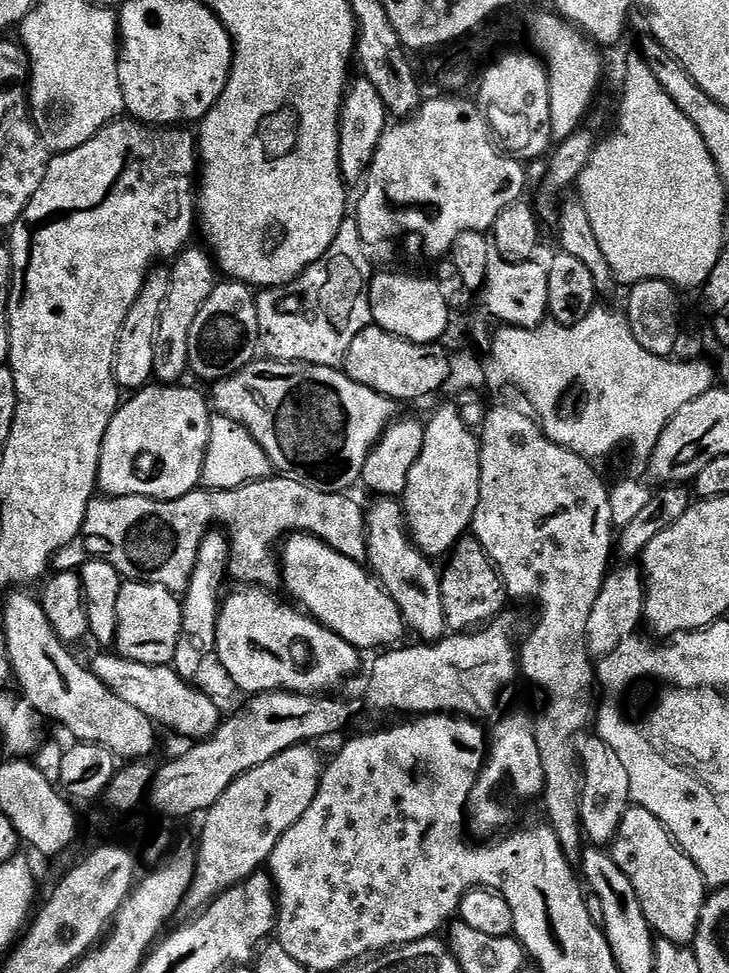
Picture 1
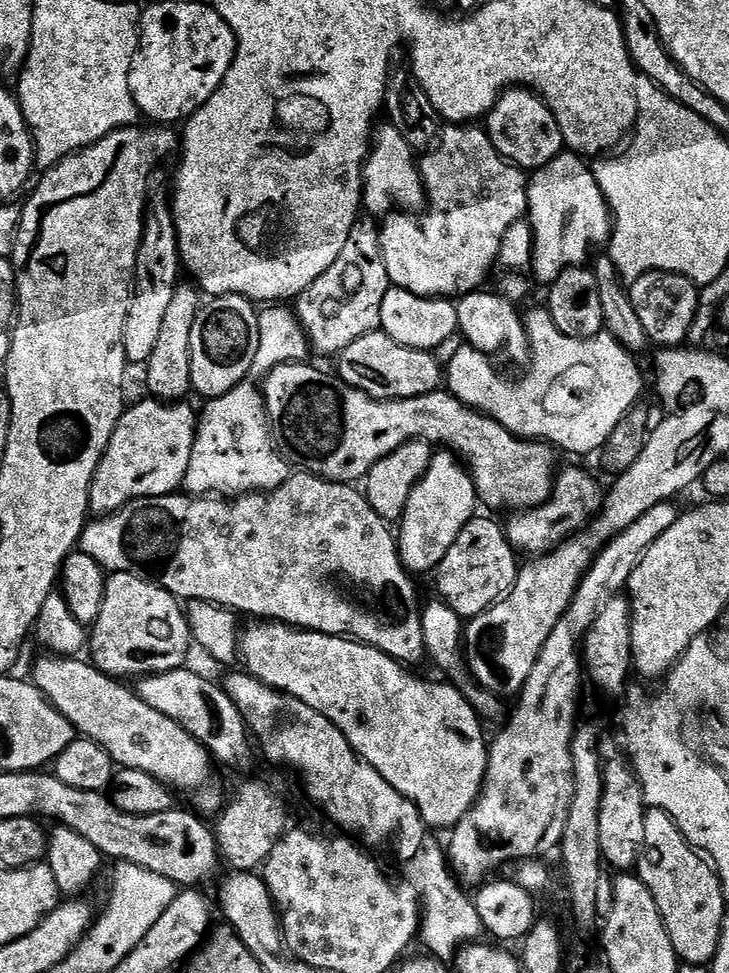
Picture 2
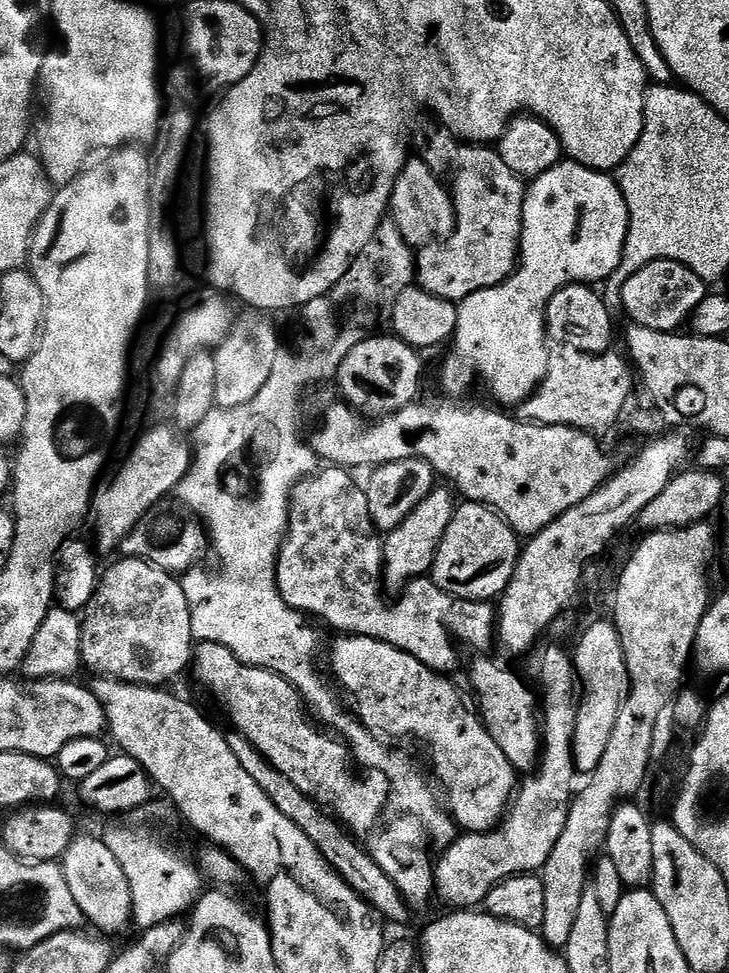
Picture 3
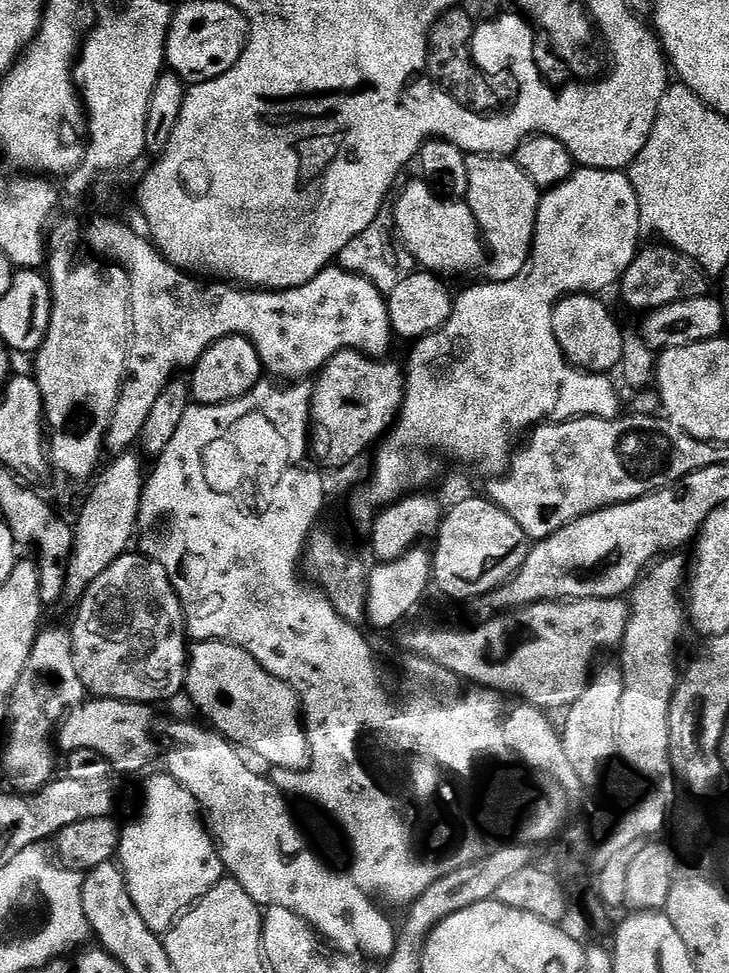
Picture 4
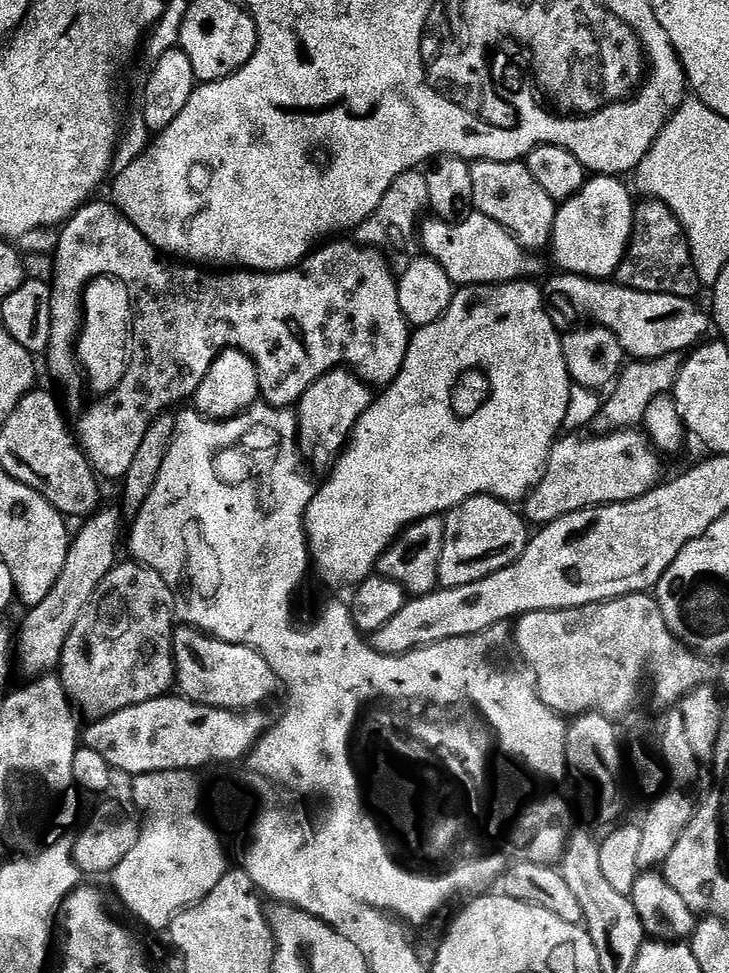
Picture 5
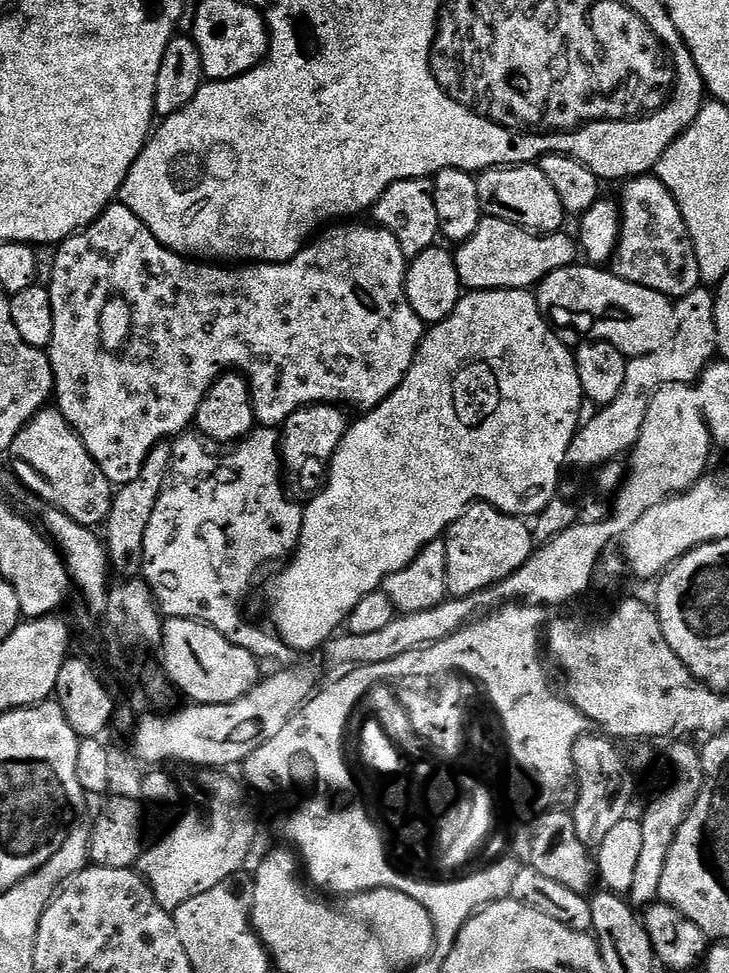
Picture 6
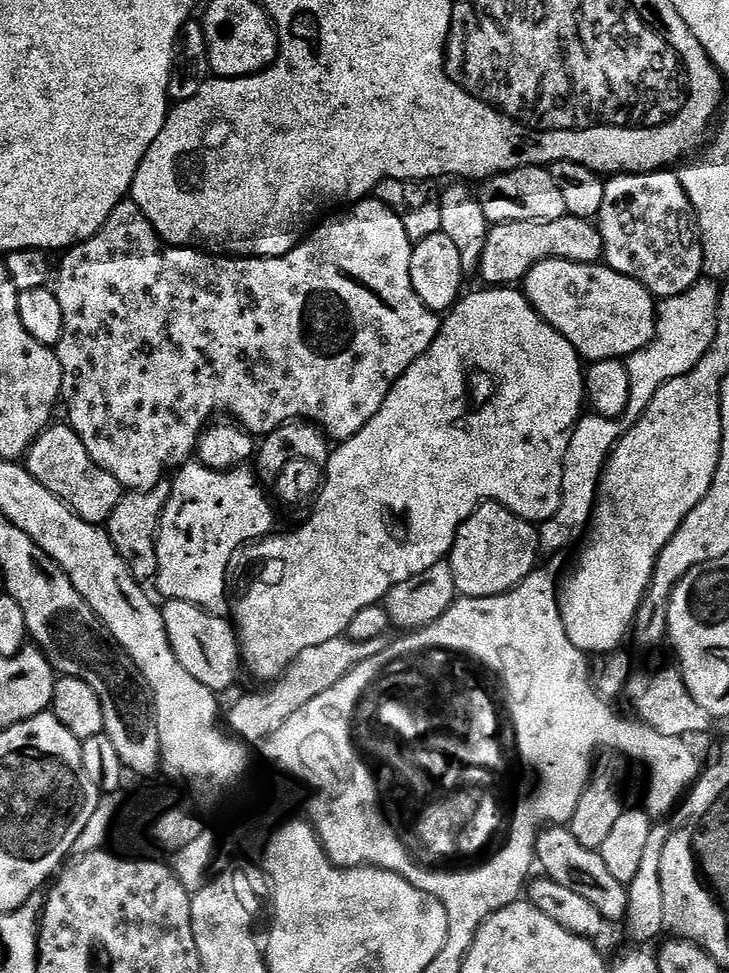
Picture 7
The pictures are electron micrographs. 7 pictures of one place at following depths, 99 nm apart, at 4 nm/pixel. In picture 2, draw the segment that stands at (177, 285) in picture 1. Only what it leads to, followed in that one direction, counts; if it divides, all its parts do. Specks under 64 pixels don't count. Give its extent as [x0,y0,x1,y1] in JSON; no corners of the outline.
[146,287,202,402]

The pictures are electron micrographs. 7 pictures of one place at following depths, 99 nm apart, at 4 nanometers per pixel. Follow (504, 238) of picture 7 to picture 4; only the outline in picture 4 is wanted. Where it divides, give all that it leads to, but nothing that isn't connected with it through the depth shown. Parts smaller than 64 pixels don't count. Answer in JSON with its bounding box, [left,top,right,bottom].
[394,179,486,274]

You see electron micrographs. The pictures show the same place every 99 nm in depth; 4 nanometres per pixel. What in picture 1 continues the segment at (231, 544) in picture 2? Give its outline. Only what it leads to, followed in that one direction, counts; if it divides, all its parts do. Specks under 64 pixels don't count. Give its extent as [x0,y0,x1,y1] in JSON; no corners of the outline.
[54,474,370,594]

